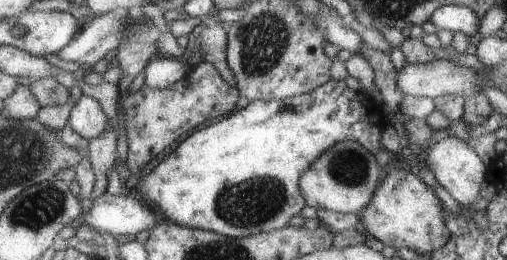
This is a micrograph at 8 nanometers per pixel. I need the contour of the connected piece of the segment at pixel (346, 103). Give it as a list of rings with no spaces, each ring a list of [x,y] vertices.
[[[330,80],[327,84],[316,88],[313,92],[308,92],[293,98],[249,103],[248,106],[233,113],[221,122],[212,124],[207,128],[202,128],[202,130],[198,130],[198,132],[192,132],[190,136],[186,136],[182,139],[176,146],[176,149],[170,152],[168,156],[165,156],[164,160],[159,162],[148,175],[145,175],[143,180],[135,180],[139,182],[137,183],[136,193],[140,195],[140,198],[142,198],[144,202],[150,204],[154,209],[157,209],[168,223],[175,223],[176,225],[192,229],[211,231],[234,239],[242,239],[288,227],[290,220],[292,220],[294,216],[299,216],[300,212],[304,210],[304,206],[307,206],[305,197],[301,194],[299,186],[301,176],[308,168],[312,167],[312,164],[316,163],[316,160],[318,160],[320,156],[323,156],[332,148],[332,146],[344,140],[353,139],[358,140],[369,152],[374,154],[376,154],[380,148],[384,148],[380,141],[382,131],[386,126],[383,110],[383,105],[376,103],[369,95],[363,93],[362,90],[354,92],[354,90],[350,90],[350,88],[346,86],[346,82],[338,80]]]

